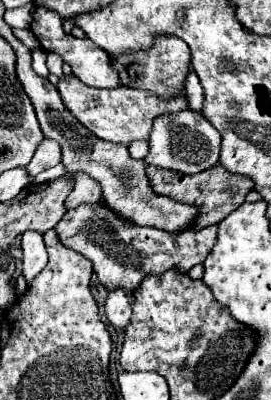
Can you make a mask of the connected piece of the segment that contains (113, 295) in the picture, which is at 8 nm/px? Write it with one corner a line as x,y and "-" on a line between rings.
121,290
109,292
109,296
105,300
105,314
113,328
117,328
117,330
127,328
127,324
131,320
131,304
133,304
133,300
125,292
121,292

